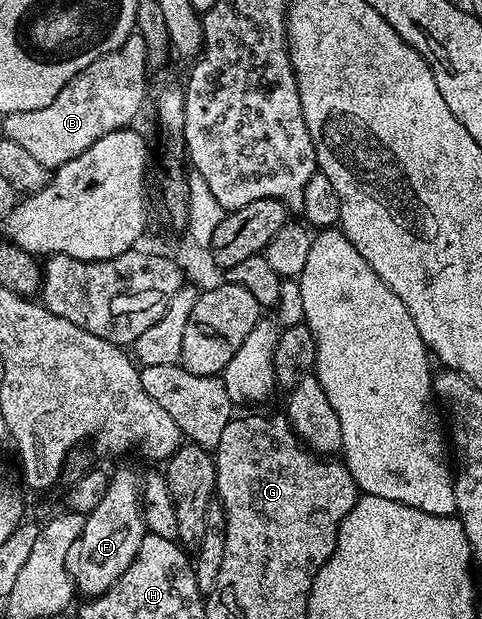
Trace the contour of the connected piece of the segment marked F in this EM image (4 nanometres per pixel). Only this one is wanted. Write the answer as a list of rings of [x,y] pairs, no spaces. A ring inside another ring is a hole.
[[[132,468],[113,471],[108,477],[102,502],[85,515],[82,534],[78,534],[78,538],[70,542],[70,550],[66,550],[64,570],[67,579],[72,579],[73,586],[84,598],[106,594],[106,590],[110,590],[110,586],[130,570],[130,562],[134,562],[145,535],[141,473]]]

